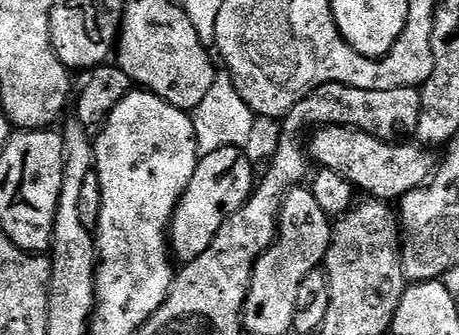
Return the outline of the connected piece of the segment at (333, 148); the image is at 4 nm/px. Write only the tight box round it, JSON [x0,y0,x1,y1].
[308,124,436,202]

